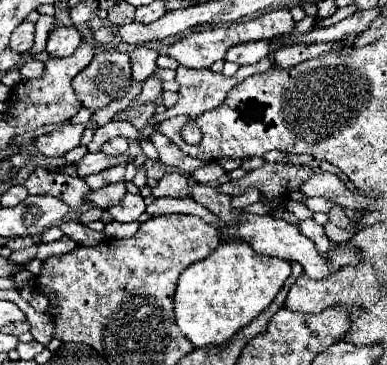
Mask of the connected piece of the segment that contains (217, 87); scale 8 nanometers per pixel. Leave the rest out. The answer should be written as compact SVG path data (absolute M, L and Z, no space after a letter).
M270 58L260 60L254 66L240 66L236 76L226 78L224 74L216 74L212 70L194 70L194 68L184 68L180 66L176 70L176 80L180 82L180 100L174 108L166 110L166 116L176 116L176 114L188 114L190 118L200 116L206 110L212 110L220 106L238 82L242 82L248 76L266 72L272 66Z

